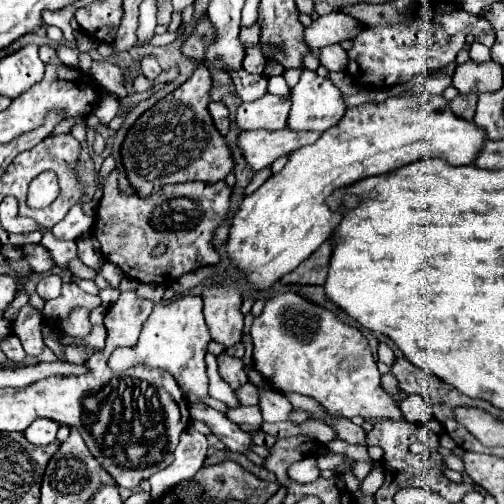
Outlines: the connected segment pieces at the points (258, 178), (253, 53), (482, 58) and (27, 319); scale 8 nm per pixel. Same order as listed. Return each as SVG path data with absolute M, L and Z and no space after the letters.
M267 166L266 168L254 174L251 182L245 190L245 195L250 195L252 192L256 191L271 175L271 166Z
M256 44L256 46L246 48L246 56L244 56L242 66L244 66L244 70L246 70L246 72L264 72L266 58L262 56L262 52L260 52L258 44Z
M474 42L474 44L470 46L470 58L472 58L472 62L476 62L476 64L488 62L488 60L490 60L490 50L488 50L486 46Z
M26 304L26 306L22 306L22 310L18 312L14 322L16 322L14 334L20 338L24 350L30 356L40 356L44 350L44 340L42 340L42 332L40 332L40 324L42 324L40 312L34 306Z

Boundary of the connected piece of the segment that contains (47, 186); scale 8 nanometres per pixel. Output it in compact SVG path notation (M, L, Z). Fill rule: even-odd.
M42 172L38 174L28 188L28 206L38 210L38 208L46 208L48 204L52 204L52 200L56 200L58 196L58 176L56 172Z

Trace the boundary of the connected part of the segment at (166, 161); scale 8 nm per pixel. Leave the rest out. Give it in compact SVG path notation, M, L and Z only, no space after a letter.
M200 66L190 80L166 98L158 100L158 104L152 110L146 110L128 130L120 146L120 158L134 194L150 196L152 192L158 192L158 188L176 182L212 184L224 180L226 174L234 170L234 162L222 134L218 144L218 130L208 112L208 90L210 72L206 66Z

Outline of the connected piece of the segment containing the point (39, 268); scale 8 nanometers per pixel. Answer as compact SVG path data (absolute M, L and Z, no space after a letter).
M28 244L22 248L22 252L34 272L50 272L54 268L54 258L42 244Z

